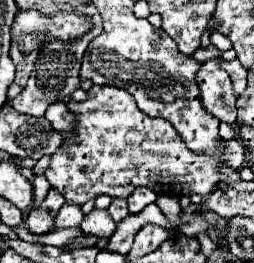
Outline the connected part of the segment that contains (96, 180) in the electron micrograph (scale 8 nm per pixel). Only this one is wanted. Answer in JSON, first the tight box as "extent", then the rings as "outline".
{"extent":[45,85,219,205],"outline":[[[93,85],[89,89],[89,97],[81,103],[69,101],[69,109],[77,115],[77,137],[75,141],[65,143],[51,157],[51,165],[45,171],[45,177],[51,183],[51,189],[59,191],[65,197],[65,203],[83,205],[95,199],[97,195],[129,197],[131,191],[139,185],[153,189],[157,195],[175,195],[175,197],[201,195],[205,197],[219,183],[217,159],[191,153],[169,121],[151,119],[149,115],[145,115],[137,107],[135,99],[123,89],[109,87],[109,85]]]}

